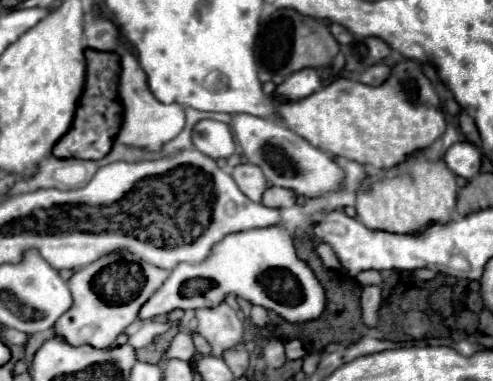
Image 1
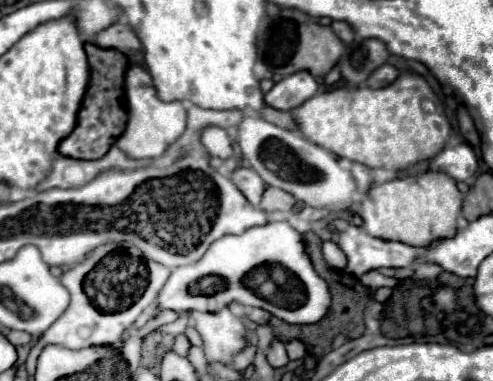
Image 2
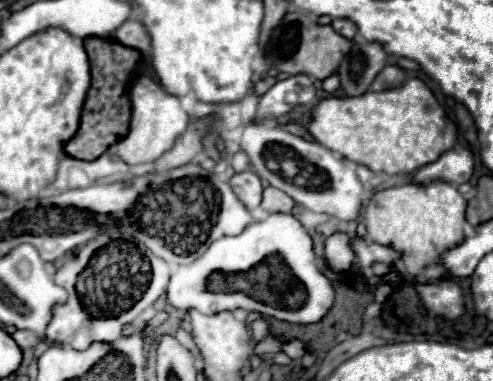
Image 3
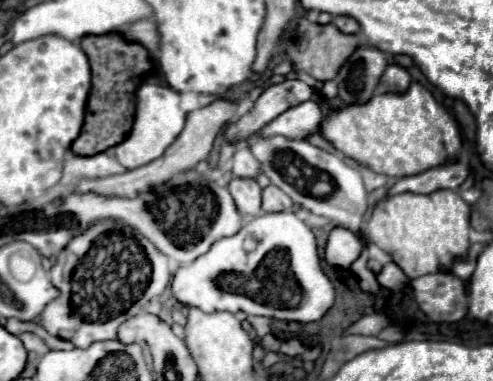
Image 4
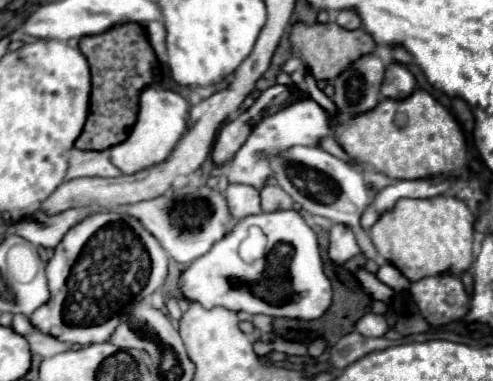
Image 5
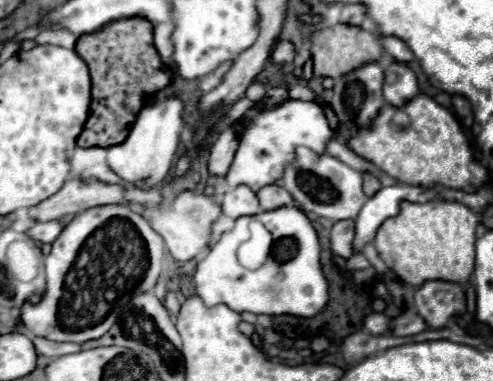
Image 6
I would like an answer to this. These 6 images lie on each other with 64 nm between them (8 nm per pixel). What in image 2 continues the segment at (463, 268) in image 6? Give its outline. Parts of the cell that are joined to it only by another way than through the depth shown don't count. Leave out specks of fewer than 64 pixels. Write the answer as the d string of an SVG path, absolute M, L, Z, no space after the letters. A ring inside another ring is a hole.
M424 170L414 178L396 178L392 182L372 186L368 190L368 198L364 198L362 206L358 208L358 214L364 220L364 230L370 236L426 248L434 240L456 236L462 198L462 192L456 188L456 182L448 174Z

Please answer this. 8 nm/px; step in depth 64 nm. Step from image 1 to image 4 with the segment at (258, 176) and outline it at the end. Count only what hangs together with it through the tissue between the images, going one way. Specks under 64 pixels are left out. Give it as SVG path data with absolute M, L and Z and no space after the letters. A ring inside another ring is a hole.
M232 180L228 190L236 202L236 208L244 216L254 216L260 212L260 194L262 188L256 180Z

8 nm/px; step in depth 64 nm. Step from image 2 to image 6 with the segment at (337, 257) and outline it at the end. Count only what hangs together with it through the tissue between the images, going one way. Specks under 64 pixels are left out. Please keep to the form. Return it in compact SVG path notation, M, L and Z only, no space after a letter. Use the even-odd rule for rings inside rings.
M340 220L332 226L330 232L330 242L332 242L332 252L344 258L352 256L352 240L354 240L354 222L352 220Z

